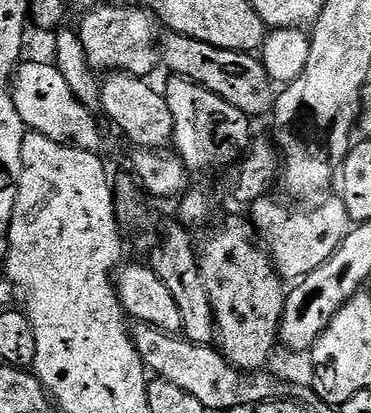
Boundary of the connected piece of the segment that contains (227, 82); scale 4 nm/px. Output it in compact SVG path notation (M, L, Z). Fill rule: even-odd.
M168 32L161 41L161 61L164 66L168 65L172 69L170 72L174 76L187 77L193 83L213 91L218 97L225 99L225 103L237 107L252 119L263 117L266 113L268 116L274 110L277 96L276 86L273 84L271 76L265 71L262 60L250 52L238 49L218 49L209 43L201 43L197 39L189 39L180 33Z

